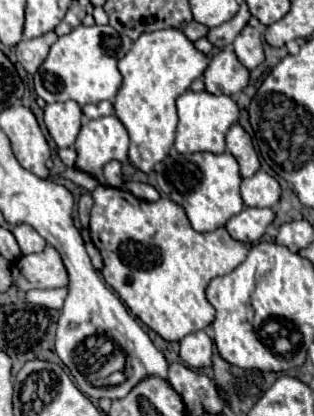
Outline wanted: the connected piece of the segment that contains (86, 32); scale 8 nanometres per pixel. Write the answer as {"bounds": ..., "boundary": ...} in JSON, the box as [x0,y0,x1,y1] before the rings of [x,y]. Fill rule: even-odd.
{"bounds":[35,26,133,106],"boundary":[[[77,26],[69,34],[61,36],[47,56],[47,60],[37,70],[35,92],[45,102],[65,102],[75,100],[79,106],[97,104],[103,100],[113,100],[121,88],[123,76],[117,68],[119,58],[123,58],[133,46],[129,36],[119,34],[111,26]]]}

